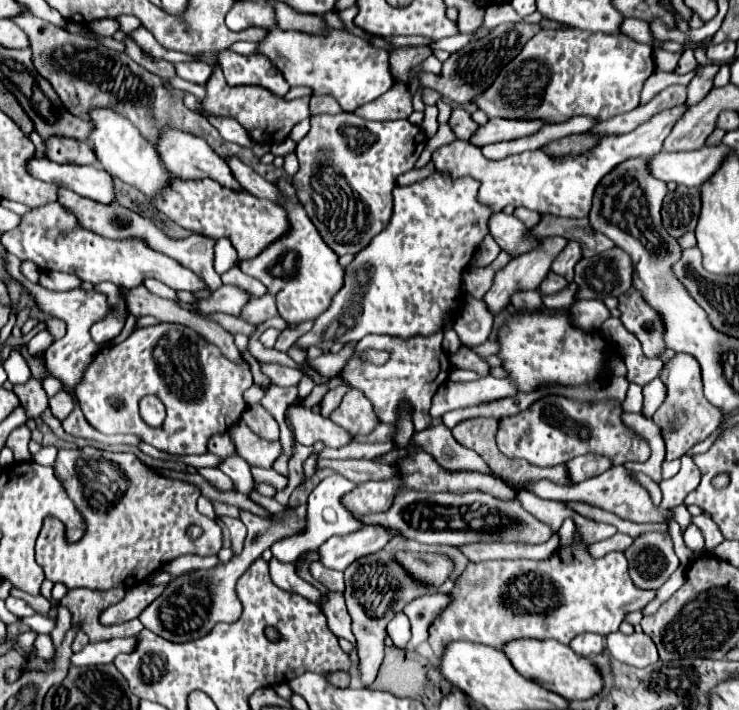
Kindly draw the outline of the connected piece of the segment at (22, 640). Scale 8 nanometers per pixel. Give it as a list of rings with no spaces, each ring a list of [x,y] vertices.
[[[29,630],[29,632],[25,632],[25,634],[19,634],[15,648],[17,648],[23,656],[29,656],[31,650],[33,650],[35,638],[37,638],[37,632],[35,632],[35,630]]]

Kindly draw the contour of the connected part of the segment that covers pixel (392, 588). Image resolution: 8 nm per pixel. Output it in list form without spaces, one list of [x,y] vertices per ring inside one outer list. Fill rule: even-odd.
[[[381,550],[369,556],[357,558],[349,568],[345,568],[345,602],[347,610],[353,618],[353,634],[357,638],[357,654],[359,654],[359,668],[361,668],[361,684],[369,686],[377,678],[381,660],[385,656],[385,638],[387,638],[387,624],[395,616],[397,608],[409,604],[409,600],[425,594],[435,594],[437,590],[427,588],[423,582],[415,580],[397,564],[395,556]]]

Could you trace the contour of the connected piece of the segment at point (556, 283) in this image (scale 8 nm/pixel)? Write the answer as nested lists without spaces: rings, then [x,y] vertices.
[[[549,272],[547,278],[541,282],[541,292],[543,294],[557,294],[557,292],[565,290],[567,286],[569,286],[569,282],[563,276],[559,276],[555,272]]]

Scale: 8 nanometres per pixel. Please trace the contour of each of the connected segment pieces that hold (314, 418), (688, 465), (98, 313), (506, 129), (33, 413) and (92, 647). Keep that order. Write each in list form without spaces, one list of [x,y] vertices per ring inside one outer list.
[[[299,404],[289,406],[287,418],[295,428],[297,442],[303,446],[313,446],[315,442],[323,442],[327,448],[339,448],[355,442],[355,438],[349,436],[345,428],[333,424],[333,420],[323,418],[321,414],[309,408],[303,408]]]
[[[683,456],[679,474],[661,482],[661,490],[663,490],[661,506],[663,508],[675,508],[675,506],[683,504],[685,496],[699,486],[700,480],[701,472],[695,466],[695,462],[691,462],[691,456]]]
[[[25,282],[29,296],[35,300],[35,304],[49,316],[53,318],[61,318],[67,324],[67,334],[55,344],[52,344],[45,352],[46,364],[51,370],[53,376],[57,376],[59,380],[63,380],[67,386],[75,388],[77,378],[83,376],[83,372],[93,360],[93,356],[99,351],[98,345],[91,339],[89,328],[107,316],[107,298],[101,292],[87,292],[87,290],[69,290],[69,292],[55,292],[55,290],[47,290],[39,284],[33,282]]]
[[[493,118],[485,126],[479,126],[477,132],[473,134],[473,140],[469,144],[473,146],[487,146],[493,142],[503,142],[503,140],[515,140],[521,136],[529,136],[537,132],[545,122],[543,120],[501,120]]]
[[[31,378],[27,384],[19,384],[13,388],[13,392],[19,396],[21,406],[27,412],[29,420],[41,418],[41,414],[49,408],[49,398],[41,386],[41,380]]]
[[[137,636],[131,638],[113,638],[107,642],[87,644],[81,652],[71,656],[71,664],[75,666],[89,666],[89,664],[109,664],[115,660],[117,654],[127,654],[137,648]]]

